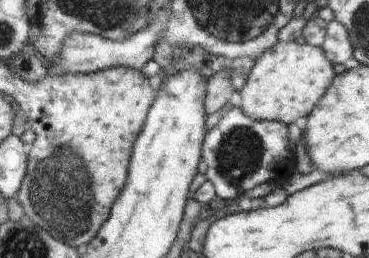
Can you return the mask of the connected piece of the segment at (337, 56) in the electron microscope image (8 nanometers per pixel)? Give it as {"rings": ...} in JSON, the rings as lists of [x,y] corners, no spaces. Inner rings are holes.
{"rings":[[[337,20],[330,21],[321,49],[332,64],[341,63],[346,66],[353,64],[353,45],[344,25]]]}

